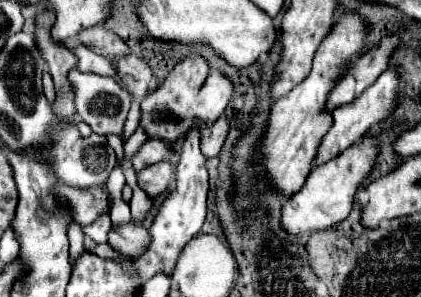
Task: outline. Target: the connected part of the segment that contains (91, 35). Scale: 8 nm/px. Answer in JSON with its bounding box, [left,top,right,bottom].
[77,25,129,59]

